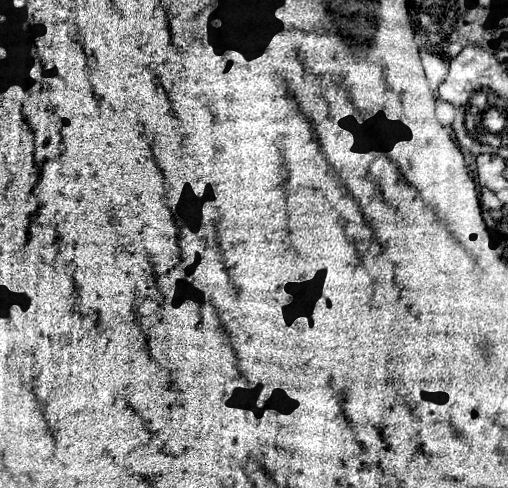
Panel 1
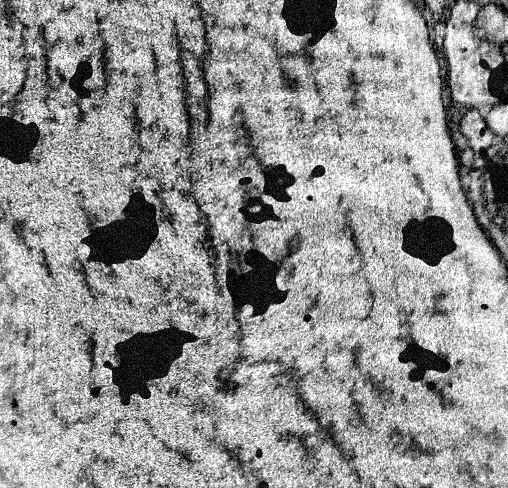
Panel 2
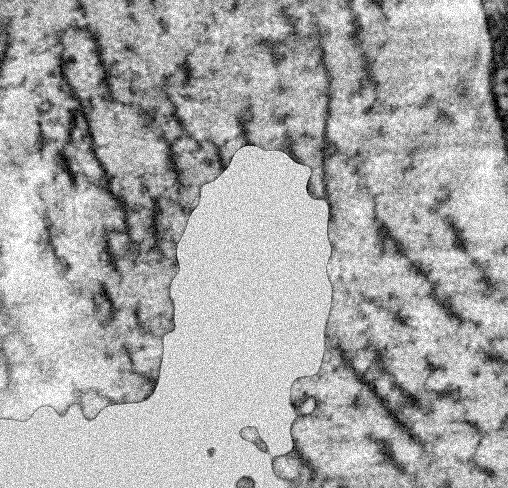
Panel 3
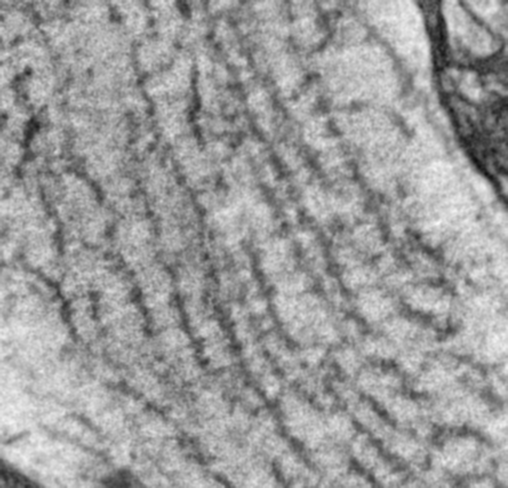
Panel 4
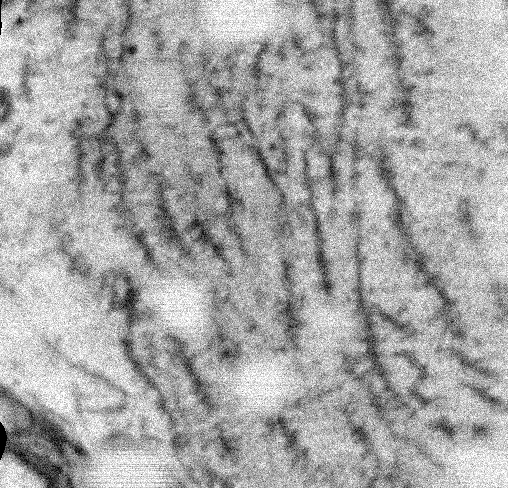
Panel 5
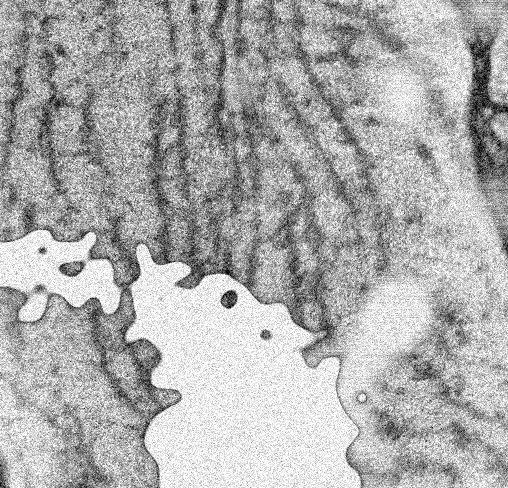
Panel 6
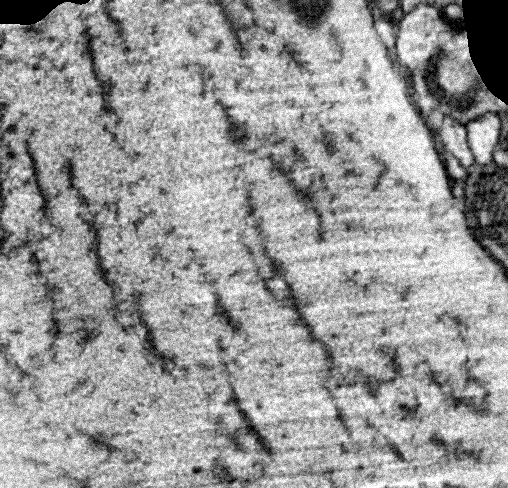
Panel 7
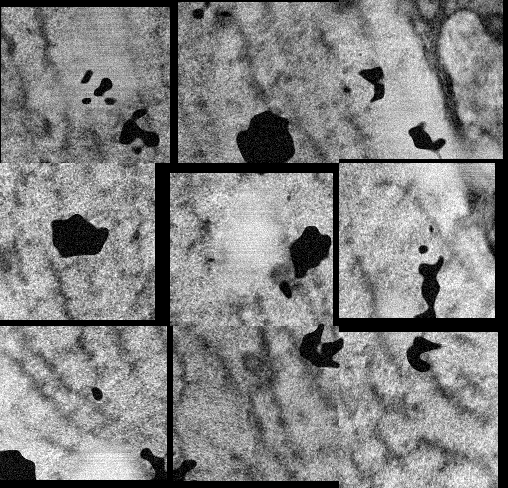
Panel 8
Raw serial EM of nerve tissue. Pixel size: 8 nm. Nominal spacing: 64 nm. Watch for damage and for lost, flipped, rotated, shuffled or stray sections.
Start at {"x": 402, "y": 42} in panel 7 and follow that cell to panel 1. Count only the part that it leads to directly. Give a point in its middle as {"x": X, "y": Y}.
{"x": 473, "y": 69}

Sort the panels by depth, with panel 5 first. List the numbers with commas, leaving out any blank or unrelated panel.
5, 3, 4, 6, 2, 8, 7, 1

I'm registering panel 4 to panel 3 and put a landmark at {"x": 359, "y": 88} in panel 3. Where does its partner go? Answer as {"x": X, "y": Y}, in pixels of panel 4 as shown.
{"x": 303, "y": 87}

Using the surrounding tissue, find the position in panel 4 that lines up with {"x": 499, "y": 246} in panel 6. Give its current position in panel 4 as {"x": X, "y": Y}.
{"x": 496, "y": 197}

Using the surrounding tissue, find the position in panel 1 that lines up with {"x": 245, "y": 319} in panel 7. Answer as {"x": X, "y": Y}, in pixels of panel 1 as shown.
{"x": 260, "y": 333}

